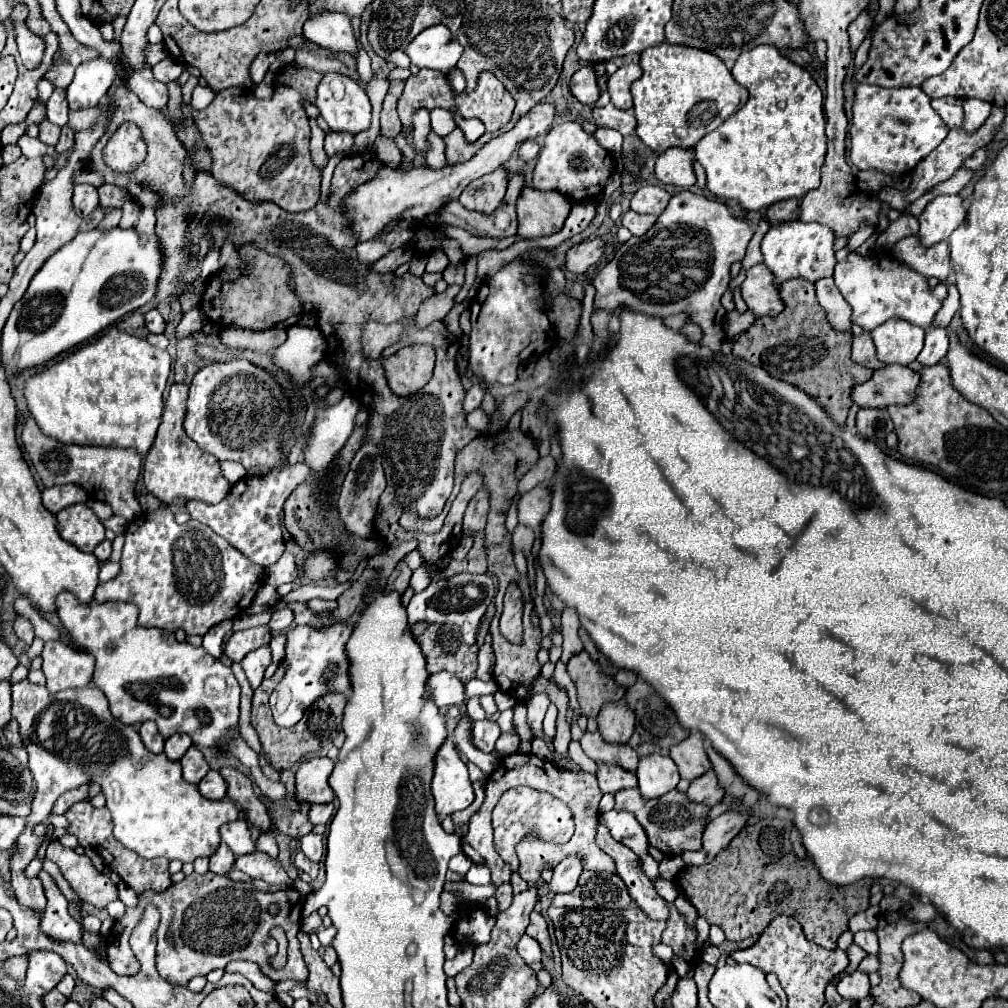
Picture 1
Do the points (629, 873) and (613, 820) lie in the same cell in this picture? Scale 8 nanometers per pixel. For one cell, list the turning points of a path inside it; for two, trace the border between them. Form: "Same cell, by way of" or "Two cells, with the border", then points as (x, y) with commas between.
Two cells, with the border (599, 822), (609, 829), (612, 837), (617, 841), (621, 841), (626, 847), (631, 848), (640, 858), (644, 873), (655, 882)

